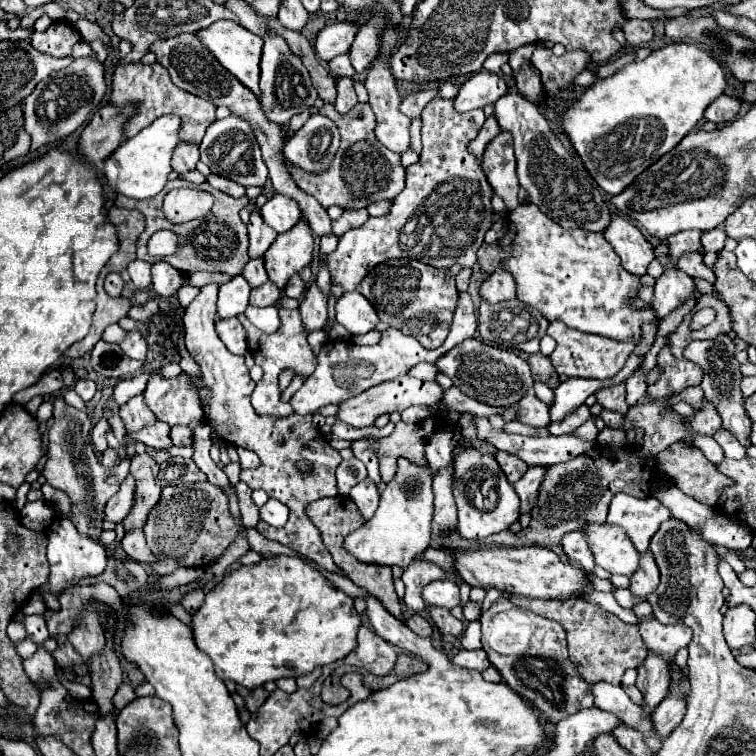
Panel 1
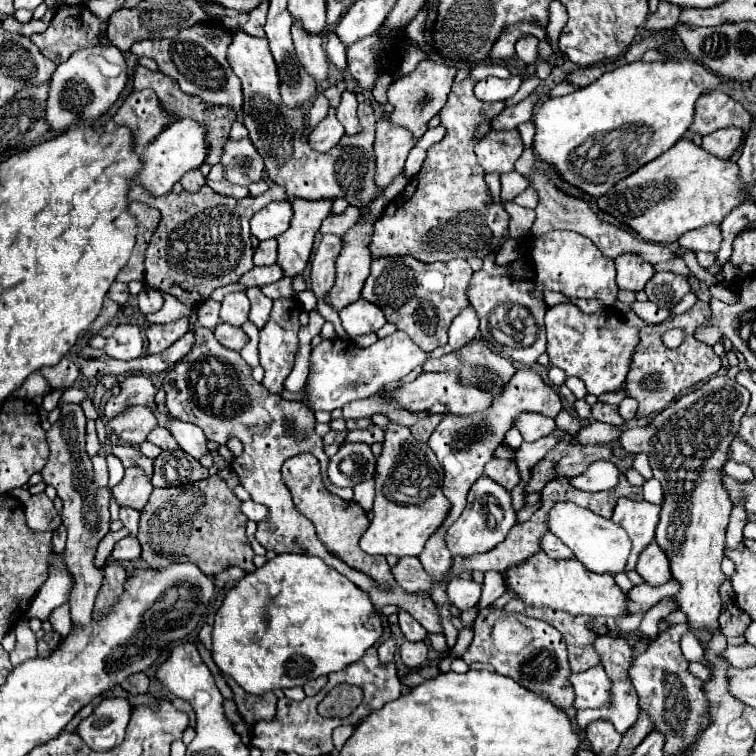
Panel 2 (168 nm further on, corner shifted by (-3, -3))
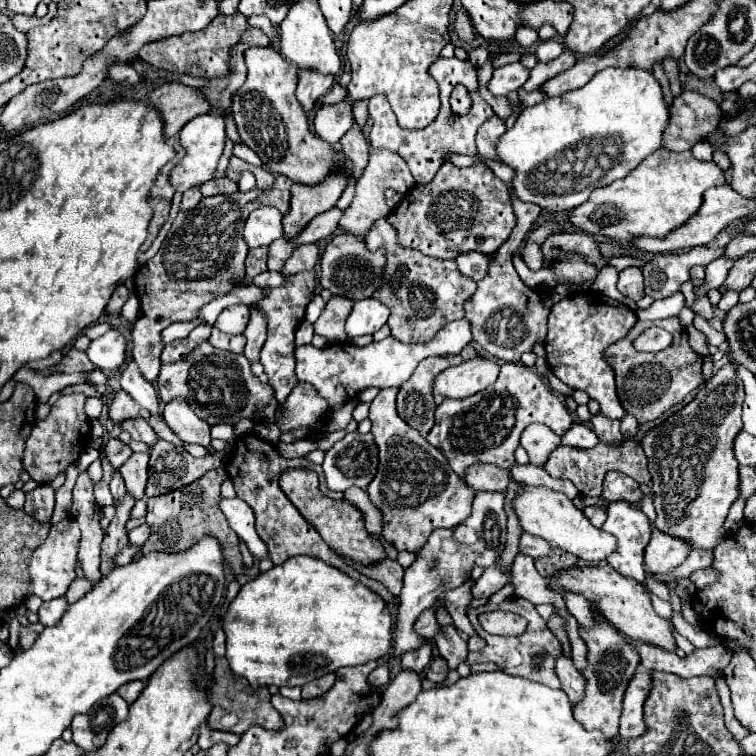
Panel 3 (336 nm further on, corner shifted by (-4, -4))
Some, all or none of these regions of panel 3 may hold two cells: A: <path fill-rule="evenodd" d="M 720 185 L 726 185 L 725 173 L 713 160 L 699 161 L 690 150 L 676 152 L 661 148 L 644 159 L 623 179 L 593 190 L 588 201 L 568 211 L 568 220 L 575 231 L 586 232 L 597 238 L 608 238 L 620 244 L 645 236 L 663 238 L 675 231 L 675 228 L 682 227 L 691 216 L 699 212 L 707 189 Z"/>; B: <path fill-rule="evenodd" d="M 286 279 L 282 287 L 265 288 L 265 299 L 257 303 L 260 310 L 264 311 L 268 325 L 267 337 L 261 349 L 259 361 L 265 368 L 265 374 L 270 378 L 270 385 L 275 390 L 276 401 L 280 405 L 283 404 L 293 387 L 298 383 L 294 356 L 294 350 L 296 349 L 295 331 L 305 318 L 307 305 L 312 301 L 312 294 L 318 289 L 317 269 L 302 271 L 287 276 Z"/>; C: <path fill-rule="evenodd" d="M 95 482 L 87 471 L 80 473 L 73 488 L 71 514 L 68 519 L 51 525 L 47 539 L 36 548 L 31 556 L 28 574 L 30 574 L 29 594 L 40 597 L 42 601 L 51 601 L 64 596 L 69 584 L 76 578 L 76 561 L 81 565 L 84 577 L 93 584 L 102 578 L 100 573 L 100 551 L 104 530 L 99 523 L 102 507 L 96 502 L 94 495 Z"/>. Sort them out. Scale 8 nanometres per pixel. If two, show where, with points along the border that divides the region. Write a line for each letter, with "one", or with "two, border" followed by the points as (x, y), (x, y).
A: one
B: one
C: two, border (70, 516), (76, 521), (81, 533), (77, 547), (77, 560)

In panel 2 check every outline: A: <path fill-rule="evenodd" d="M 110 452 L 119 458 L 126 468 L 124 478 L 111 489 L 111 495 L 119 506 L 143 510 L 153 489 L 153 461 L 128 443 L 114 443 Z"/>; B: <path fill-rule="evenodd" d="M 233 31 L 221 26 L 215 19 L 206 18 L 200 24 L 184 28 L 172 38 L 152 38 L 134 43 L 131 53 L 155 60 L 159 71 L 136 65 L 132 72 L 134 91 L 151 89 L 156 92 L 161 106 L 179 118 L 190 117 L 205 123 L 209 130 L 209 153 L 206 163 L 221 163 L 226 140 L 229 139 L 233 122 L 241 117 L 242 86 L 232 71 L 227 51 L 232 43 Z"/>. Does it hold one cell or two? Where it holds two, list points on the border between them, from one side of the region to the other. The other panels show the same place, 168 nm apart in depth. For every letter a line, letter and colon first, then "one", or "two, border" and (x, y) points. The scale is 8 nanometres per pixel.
A: two, border (126, 469), (131, 465), (137, 465), (150, 476)
B: two, border (159, 71), (169, 75), (186, 92), (199, 95), (210, 103), (229, 105), (239, 118)

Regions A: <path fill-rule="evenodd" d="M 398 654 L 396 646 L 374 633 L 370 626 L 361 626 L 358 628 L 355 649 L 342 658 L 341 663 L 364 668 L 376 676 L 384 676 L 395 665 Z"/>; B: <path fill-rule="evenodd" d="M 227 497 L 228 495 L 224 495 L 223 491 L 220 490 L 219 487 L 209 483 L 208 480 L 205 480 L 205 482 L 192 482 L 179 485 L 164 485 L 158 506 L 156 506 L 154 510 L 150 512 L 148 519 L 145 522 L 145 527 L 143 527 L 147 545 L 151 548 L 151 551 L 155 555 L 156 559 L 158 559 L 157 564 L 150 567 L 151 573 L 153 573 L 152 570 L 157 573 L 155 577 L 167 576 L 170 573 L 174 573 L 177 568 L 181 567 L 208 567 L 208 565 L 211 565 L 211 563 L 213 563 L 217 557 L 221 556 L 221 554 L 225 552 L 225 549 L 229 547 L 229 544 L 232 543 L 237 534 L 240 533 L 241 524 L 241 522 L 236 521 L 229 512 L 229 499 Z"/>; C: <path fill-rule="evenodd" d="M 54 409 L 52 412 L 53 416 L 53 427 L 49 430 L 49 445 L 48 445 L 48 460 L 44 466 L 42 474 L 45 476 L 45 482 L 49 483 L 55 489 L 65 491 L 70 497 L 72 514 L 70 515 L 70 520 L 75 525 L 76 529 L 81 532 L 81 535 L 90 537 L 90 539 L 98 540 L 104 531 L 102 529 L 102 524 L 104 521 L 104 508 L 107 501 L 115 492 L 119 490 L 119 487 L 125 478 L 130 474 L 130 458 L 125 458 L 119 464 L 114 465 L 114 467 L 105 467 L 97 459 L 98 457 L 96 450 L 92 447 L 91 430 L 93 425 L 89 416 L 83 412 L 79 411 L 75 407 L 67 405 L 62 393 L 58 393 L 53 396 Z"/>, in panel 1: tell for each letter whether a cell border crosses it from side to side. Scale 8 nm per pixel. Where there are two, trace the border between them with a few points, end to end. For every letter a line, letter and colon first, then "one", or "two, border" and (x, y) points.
A: one
B: one
C: one

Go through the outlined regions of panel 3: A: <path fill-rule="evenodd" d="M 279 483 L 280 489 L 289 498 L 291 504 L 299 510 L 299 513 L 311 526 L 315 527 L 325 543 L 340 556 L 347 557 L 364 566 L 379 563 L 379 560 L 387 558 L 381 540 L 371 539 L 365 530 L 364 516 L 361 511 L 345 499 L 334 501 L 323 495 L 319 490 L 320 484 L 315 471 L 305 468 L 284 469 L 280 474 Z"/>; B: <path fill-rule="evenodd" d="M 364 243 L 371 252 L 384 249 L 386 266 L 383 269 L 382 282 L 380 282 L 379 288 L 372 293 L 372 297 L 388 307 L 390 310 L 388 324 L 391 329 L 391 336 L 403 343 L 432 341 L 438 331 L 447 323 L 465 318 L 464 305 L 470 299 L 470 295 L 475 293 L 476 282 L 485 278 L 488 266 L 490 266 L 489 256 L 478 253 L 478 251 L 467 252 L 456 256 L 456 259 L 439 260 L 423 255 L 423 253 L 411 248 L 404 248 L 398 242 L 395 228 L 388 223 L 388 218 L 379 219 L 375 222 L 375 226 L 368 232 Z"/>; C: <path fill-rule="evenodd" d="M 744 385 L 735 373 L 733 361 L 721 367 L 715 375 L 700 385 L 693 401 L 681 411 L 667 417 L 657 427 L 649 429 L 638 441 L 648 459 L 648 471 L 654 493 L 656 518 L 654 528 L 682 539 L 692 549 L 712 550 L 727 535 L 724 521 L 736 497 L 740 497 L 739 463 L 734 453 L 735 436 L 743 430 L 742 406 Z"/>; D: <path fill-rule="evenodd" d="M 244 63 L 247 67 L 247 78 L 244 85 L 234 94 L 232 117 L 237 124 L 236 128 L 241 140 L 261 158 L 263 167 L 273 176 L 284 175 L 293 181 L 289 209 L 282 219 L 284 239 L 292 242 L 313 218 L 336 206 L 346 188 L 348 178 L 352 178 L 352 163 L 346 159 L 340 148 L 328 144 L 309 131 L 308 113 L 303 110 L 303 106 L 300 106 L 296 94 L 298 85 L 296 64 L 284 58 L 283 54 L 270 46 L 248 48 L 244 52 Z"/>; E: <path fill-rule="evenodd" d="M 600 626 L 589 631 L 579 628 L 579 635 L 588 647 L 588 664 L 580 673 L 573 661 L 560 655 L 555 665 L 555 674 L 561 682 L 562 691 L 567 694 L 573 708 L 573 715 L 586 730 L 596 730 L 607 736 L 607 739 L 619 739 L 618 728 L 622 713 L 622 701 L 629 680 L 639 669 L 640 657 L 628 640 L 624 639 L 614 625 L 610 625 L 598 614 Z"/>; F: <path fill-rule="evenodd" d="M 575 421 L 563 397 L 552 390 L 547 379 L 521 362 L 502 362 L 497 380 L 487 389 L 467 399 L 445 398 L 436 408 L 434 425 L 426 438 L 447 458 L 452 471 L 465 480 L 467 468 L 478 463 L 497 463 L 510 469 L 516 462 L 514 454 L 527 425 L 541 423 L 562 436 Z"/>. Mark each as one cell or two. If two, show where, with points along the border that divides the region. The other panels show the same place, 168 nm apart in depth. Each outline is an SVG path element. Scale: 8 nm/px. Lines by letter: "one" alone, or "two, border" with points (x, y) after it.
A: one
B: two, border (454, 259), (457, 269), (475, 282)
C: one
D: two, border (347, 178), (342, 173), (336, 172), (331, 173), (315, 186), (294, 184)
E: two, border (582, 673), (586, 682), (583, 698), (572, 706)
F: one

